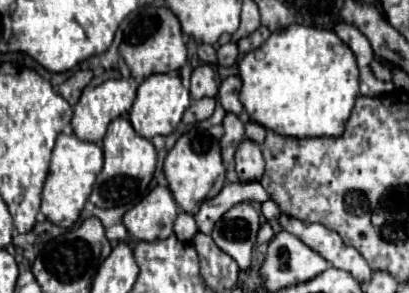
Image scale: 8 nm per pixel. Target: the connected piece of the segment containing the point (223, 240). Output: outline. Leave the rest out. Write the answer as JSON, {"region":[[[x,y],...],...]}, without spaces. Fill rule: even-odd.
{"region":[[[239,202],[231,210],[227,210],[223,218],[215,224],[211,238],[239,264],[241,270],[247,270],[251,264],[257,232],[259,214],[249,202]]]}

